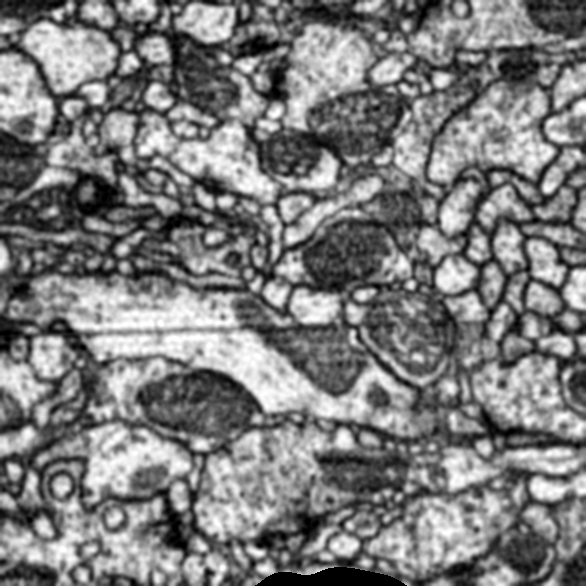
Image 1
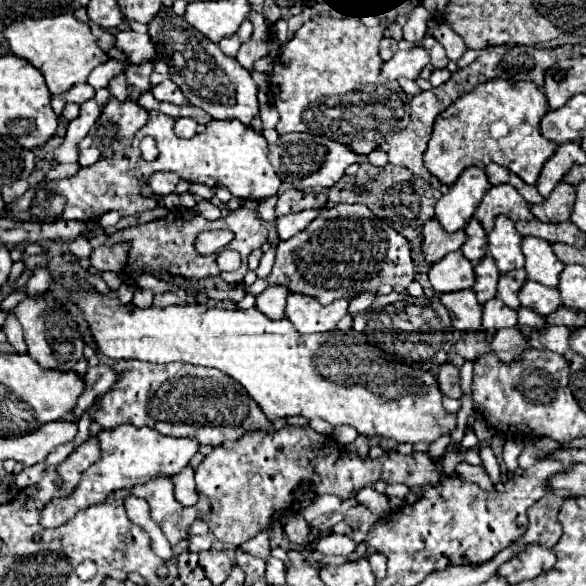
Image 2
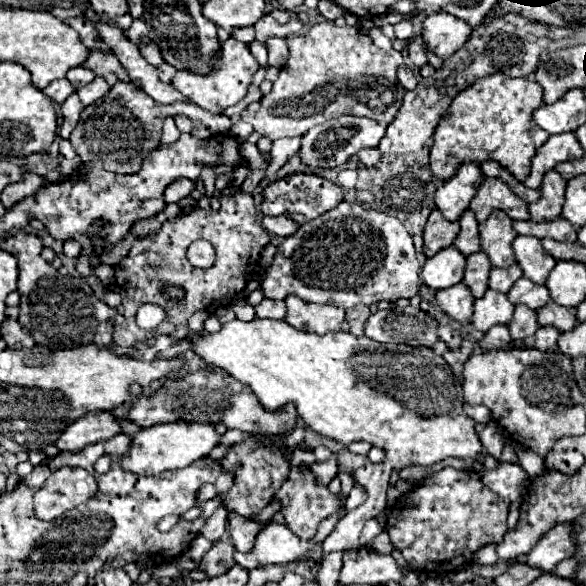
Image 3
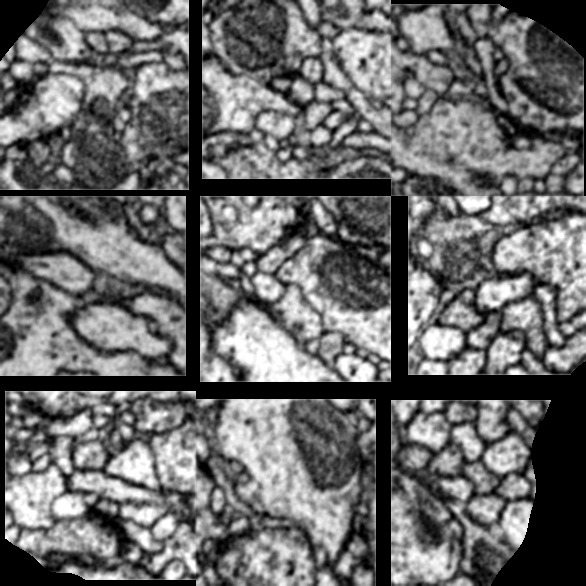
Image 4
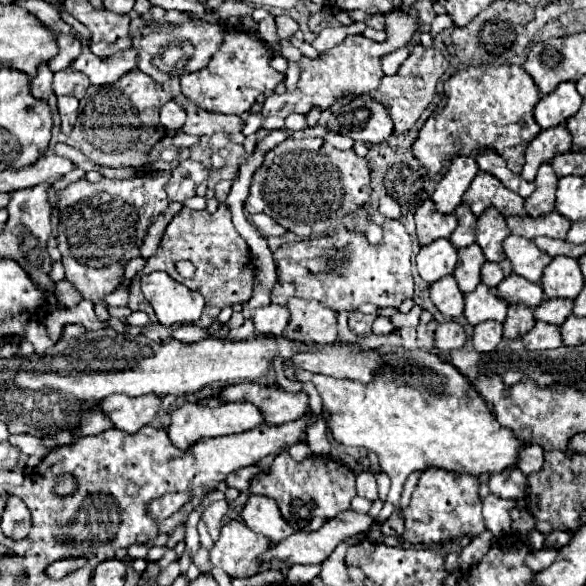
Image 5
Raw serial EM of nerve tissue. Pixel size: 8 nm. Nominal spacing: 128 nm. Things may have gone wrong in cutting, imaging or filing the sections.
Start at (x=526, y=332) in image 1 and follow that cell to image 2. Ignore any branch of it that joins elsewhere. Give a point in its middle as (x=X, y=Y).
(x=527, y=318)

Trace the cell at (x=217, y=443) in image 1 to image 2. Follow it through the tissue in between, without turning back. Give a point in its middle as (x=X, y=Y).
(x=177, y=399)

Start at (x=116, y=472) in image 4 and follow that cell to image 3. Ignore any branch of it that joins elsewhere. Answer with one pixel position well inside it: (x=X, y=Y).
(x=275, y=544)

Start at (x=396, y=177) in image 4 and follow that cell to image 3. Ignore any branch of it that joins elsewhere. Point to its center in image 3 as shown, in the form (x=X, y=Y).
(x=282, y=149)

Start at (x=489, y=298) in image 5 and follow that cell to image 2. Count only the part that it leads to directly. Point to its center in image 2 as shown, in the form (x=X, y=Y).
(x=497, y=315)

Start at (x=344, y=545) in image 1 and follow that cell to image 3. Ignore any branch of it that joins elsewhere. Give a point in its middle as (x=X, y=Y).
(x=329, y=571)

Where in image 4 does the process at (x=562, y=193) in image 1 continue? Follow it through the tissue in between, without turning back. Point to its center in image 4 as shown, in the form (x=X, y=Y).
(x=561, y=360)

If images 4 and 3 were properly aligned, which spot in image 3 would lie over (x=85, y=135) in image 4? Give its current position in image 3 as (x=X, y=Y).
(x=41, y=293)

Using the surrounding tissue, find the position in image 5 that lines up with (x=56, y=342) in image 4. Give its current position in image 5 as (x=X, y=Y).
(x=150, y=482)

